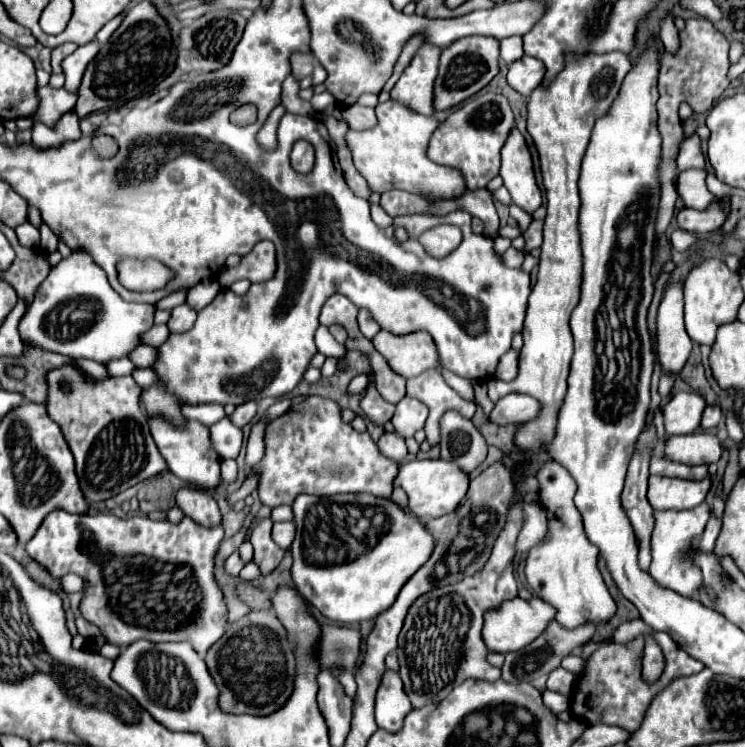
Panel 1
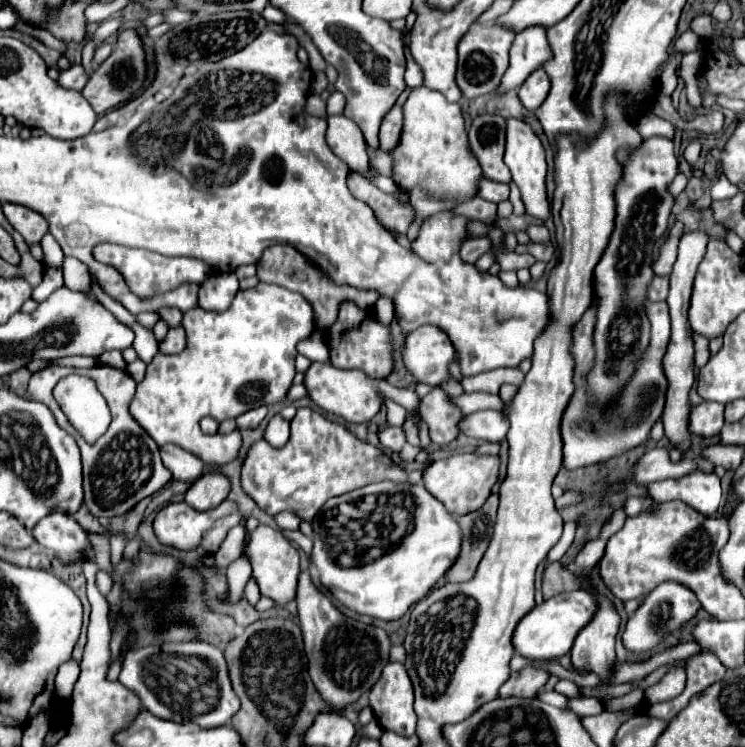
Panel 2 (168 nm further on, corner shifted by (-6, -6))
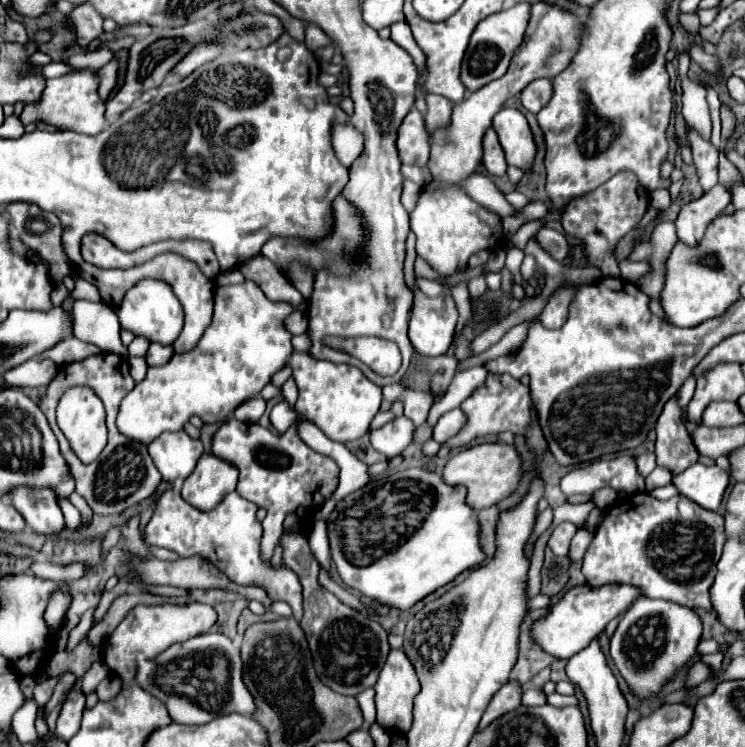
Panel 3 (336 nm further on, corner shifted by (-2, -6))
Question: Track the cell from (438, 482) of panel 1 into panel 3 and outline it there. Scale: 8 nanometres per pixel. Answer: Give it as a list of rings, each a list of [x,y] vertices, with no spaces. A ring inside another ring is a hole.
[[[483,443],[475,447],[467,447],[453,455],[443,473],[443,481],[457,487],[463,485],[467,489],[467,505],[473,507],[473,511],[481,511],[489,505],[495,505],[503,497],[515,491],[517,481],[521,477],[521,461],[517,457],[517,451],[511,445],[505,443]]]

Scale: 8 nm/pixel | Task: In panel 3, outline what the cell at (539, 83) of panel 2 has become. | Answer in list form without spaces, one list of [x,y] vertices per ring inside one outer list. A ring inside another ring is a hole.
[[[537,79],[531,81],[523,91],[521,91],[521,103],[527,111],[539,113],[547,101],[551,99],[553,89],[551,89],[551,79]]]

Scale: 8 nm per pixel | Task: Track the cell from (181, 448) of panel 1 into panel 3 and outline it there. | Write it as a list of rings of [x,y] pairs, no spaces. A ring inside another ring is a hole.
[[[185,431],[161,433],[153,443],[149,443],[149,453],[163,479],[175,483],[193,473],[203,453],[203,445],[197,439],[191,439]]]

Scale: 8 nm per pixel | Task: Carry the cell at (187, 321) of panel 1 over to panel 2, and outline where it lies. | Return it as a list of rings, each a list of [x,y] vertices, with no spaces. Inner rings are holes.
[[[183,327],[169,329],[165,339],[159,343],[159,353],[175,355],[175,353],[181,353],[181,349],[185,349],[185,329]]]

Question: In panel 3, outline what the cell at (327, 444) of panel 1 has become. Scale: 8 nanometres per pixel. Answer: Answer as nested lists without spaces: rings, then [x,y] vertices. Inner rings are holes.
[[[229,419],[213,437],[213,453],[235,465],[239,471],[237,493],[267,511],[267,527],[263,527],[261,541],[261,557],[265,561],[271,559],[279,535],[283,533],[283,519],[289,513],[295,513],[299,507],[319,509],[333,497],[339,481],[339,467],[335,459],[307,447],[299,437],[297,427],[299,419],[289,427],[285,435],[275,435],[257,423],[241,423],[237,419]]]

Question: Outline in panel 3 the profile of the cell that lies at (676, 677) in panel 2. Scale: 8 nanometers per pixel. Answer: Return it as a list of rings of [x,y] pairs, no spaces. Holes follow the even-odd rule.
[[[697,661],[697,663],[693,663],[693,665],[691,665],[691,669],[687,671],[687,681],[685,681],[685,687],[699,685],[699,683],[703,683],[705,679],[709,679],[709,675],[711,675],[709,667],[707,667],[705,663]]]

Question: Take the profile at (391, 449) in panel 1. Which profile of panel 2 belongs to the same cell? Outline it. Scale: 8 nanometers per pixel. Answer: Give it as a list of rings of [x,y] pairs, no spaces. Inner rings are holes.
[[[387,427],[387,429],[381,429],[377,435],[379,435],[381,447],[385,447],[389,451],[397,453],[405,445],[405,431],[403,431],[403,427]]]

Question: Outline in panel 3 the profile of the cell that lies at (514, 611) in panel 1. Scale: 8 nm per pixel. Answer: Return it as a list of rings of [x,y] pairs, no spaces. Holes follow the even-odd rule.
[[[579,585],[571,587],[561,595],[549,611],[533,621],[531,625],[531,639],[537,643],[545,653],[557,657],[557,659],[571,659],[573,653],[579,653],[589,645],[593,637],[597,637],[611,619],[625,613],[627,607],[641,597],[639,589],[629,585],[603,585],[603,587],[591,587],[591,585]]]

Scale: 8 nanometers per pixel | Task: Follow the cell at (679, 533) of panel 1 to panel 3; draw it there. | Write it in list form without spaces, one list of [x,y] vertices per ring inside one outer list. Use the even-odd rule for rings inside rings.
[[[639,597],[625,611],[623,621],[619,621],[619,627],[611,637],[611,657],[629,687],[639,697],[649,697],[657,693],[691,655],[695,655],[699,637],[701,619],[693,609],[673,601]]]

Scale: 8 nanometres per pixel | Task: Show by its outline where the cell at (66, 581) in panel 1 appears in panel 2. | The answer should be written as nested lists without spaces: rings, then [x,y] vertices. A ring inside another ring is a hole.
[[[101,569],[101,571],[97,573],[97,587],[101,589],[103,595],[107,595],[107,593],[111,591],[111,585],[113,585],[113,577],[111,577],[111,573],[105,571],[105,569]]]

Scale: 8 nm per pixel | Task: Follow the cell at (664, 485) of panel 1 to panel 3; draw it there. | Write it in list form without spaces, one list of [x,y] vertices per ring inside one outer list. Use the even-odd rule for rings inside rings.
[[[695,463],[689,469],[673,475],[671,483],[693,503],[709,511],[717,511],[729,483],[729,473],[721,471],[717,465],[705,467],[701,463]]]

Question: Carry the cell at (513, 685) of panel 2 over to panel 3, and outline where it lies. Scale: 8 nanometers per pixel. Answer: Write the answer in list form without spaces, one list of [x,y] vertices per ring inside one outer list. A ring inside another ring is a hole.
[[[517,679],[505,683],[505,685],[493,695],[489,707],[485,709],[485,713],[483,713],[483,717],[481,717],[481,723],[479,723],[479,729],[487,727],[493,719],[497,719],[497,717],[501,717],[501,715],[505,715],[505,713],[517,709],[519,703],[521,703],[521,697],[523,697],[523,685],[521,685]]]

